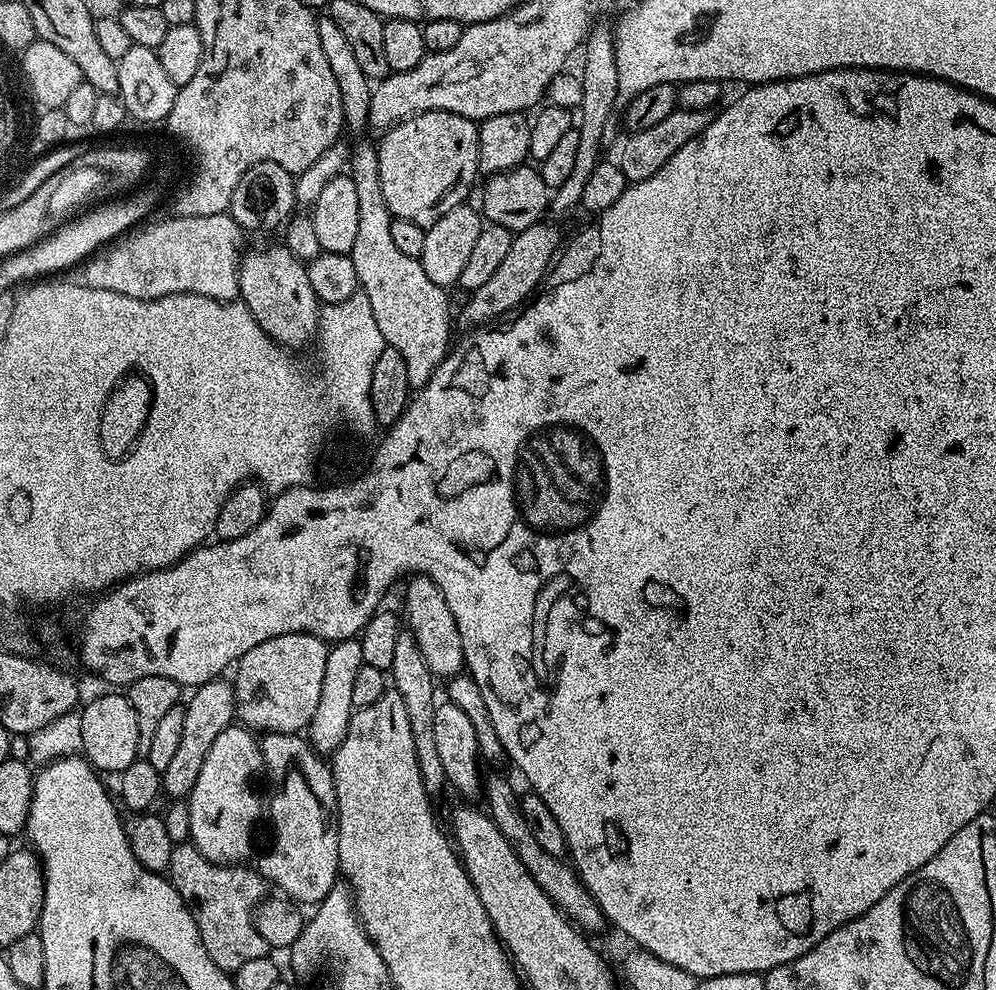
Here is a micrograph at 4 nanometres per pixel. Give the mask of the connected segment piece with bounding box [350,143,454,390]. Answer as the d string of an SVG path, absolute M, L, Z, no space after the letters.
M375 143L360 144L350 152L350 175L354 182L354 191L358 194L358 235L354 237L351 258L357 271L359 291L370 298L370 310L374 310L374 322L378 322L378 330L382 330L382 338L387 347L398 350L406 362L406 378L415 390L422 387L434 374L434 370L444 361L453 343L452 324L454 328L454 308L448 305L449 293L440 288L422 270L419 260L401 254L390 235L392 211L386 206L386 197L382 194L382 178L378 170L378 148Z

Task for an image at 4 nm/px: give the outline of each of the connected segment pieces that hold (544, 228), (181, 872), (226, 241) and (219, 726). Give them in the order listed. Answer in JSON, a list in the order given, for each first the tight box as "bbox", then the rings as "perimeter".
[{"bbox":[459,223,562,330],"perimeter":[[[548,223],[535,224],[513,235],[510,251],[507,252],[506,259],[498,265],[498,270],[483,286],[478,286],[478,290],[471,292],[461,312],[459,309],[459,327],[461,324],[464,330],[476,330],[481,326],[491,325],[515,313],[543,285],[545,276],[562,248],[559,230]]]},{"bbox":[166,842,270,974],"perimeter":[[[185,842],[173,847],[166,875],[184,899],[184,907],[190,910],[198,926],[202,946],[206,946],[206,954],[214,958],[214,966],[234,974],[238,966],[253,958],[269,955],[270,947],[253,920],[257,905],[266,896],[266,881],[255,867],[215,864],[207,860],[192,843]]]},{"bbox":[82,214,246,301],"perimeter":[[[231,214],[173,215],[171,219],[160,220],[157,224],[145,223],[97,249],[82,264],[82,283],[94,290],[110,290],[114,294],[126,294],[139,300],[157,300],[170,294],[193,292],[215,300],[235,301],[240,294],[240,257],[246,248],[246,233],[239,222]]]},{"bbox":[162,678,236,798],"perimeter":[[[217,678],[199,685],[189,698],[184,708],[182,722],[182,742],[178,742],[178,750],[174,758],[166,766],[162,774],[162,792],[168,798],[186,798],[194,790],[194,782],[198,782],[198,774],[202,770],[202,762],[206,762],[206,754],[210,754],[210,746],[214,746],[214,738],[222,734],[222,730],[233,727],[236,715],[236,694],[227,679]]]}]

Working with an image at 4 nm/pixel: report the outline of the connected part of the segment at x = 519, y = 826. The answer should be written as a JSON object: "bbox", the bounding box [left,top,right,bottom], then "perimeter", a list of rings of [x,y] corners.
{"bbox":[482,775,606,934],"perimeter":[[[485,775],[482,780],[483,796],[485,802],[488,803],[486,811],[492,817],[494,826],[498,826],[498,830],[502,830],[502,838],[506,838],[506,842],[510,842],[510,846],[514,850],[514,854],[518,854],[522,866],[526,866],[526,870],[530,870],[534,882],[538,882],[538,886],[542,886],[542,890],[555,902],[556,907],[572,921],[575,927],[585,933],[593,934],[592,932],[600,932],[606,928],[603,910],[590,894],[590,890],[586,890],[586,886],[581,882],[579,874],[576,873],[571,863],[565,862],[559,856],[546,854],[546,850],[542,850],[542,846],[538,846],[534,834],[530,834],[530,826],[526,826],[526,818],[522,818],[520,813],[518,792],[512,789],[511,782],[504,776]]]}

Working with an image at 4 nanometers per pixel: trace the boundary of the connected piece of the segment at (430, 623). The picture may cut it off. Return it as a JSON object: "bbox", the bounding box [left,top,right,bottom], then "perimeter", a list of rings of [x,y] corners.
{"bbox":[404,574,465,678],"perimeter":[[[416,574],[409,580],[412,581],[404,588],[404,608],[408,611],[406,624],[418,642],[422,658],[426,658],[426,666],[436,678],[461,675],[465,667],[462,638],[458,634],[458,622],[454,622],[454,614],[450,614],[446,598],[442,598],[442,590],[438,590],[438,586],[429,576]]]}

